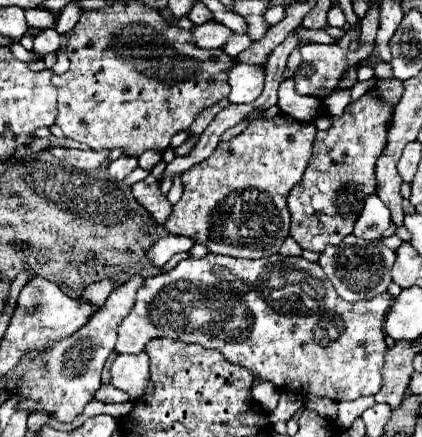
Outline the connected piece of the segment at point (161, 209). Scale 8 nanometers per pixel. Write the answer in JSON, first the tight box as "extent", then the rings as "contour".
{"extent":[132,176,172,224],"contour":[[[146,176],[144,180],[136,182],[132,186],[134,198],[138,198],[138,204],[142,204],[156,224],[164,224],[172,212],[170,202],[160,194],[160,182],[154,176]]]}

